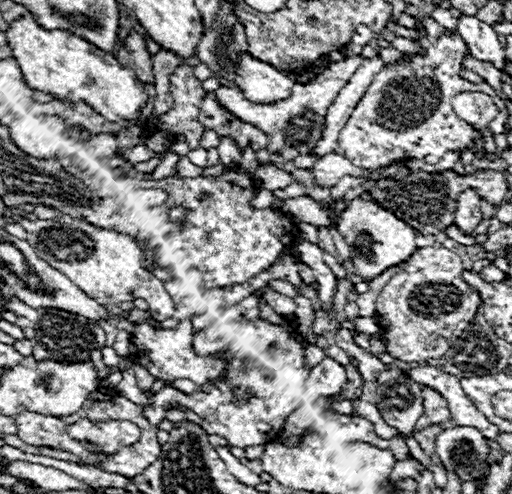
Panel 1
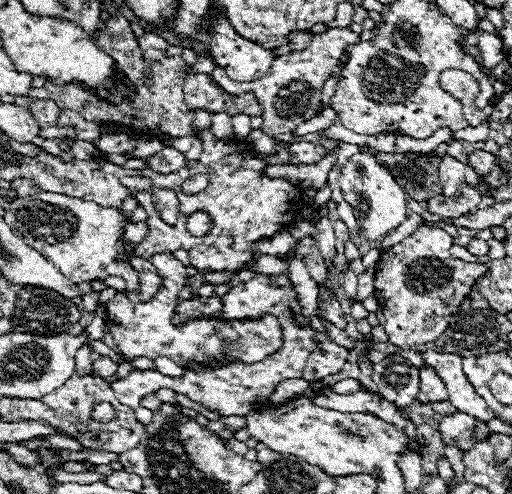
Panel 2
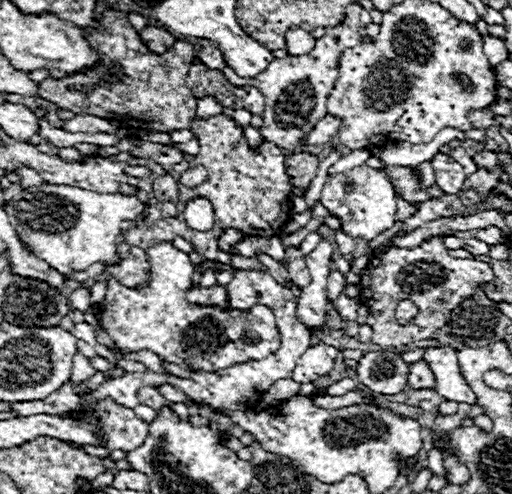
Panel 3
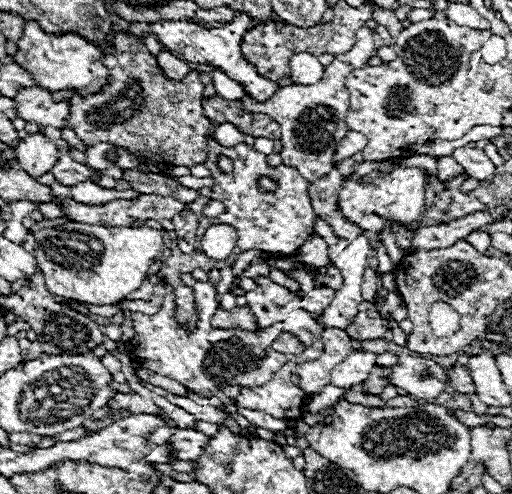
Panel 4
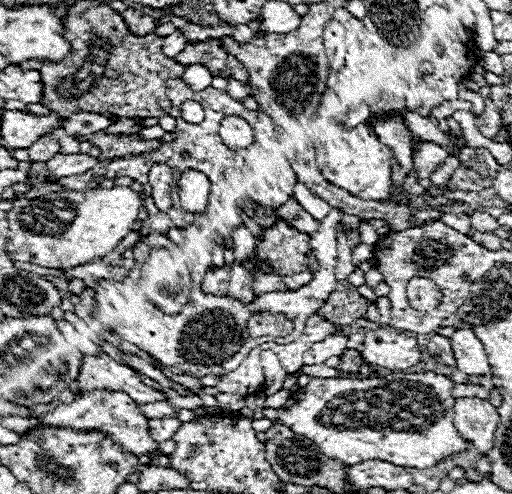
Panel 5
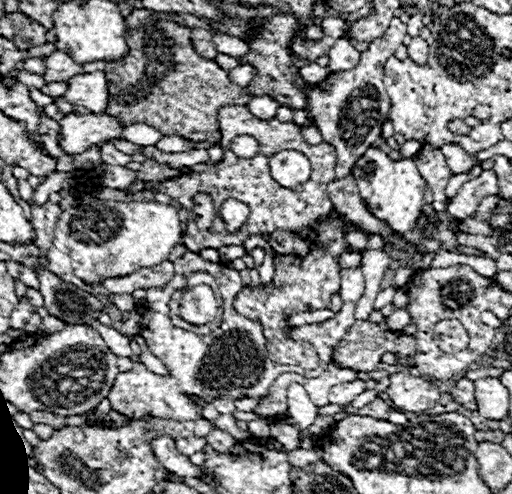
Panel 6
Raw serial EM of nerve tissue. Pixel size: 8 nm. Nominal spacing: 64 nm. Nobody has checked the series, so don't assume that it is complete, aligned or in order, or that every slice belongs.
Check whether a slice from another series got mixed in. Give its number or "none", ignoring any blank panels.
none

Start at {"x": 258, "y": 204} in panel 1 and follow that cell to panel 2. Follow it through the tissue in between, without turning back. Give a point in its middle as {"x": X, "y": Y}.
{"x": 304, "y": 176}

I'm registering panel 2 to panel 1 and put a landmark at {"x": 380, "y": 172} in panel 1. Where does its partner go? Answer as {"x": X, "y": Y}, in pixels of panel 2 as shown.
{"x": 372, "y": 140}

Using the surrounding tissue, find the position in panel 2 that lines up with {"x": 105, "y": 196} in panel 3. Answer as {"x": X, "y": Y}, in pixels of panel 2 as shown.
{"x": 105, "y": 206}

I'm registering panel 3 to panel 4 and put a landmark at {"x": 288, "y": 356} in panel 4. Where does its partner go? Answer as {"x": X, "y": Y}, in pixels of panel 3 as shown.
{"x": 250, "y": 348}

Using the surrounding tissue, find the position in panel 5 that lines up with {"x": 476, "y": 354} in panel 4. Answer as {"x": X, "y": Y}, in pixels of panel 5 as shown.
{"x": 455, "y": 327}

